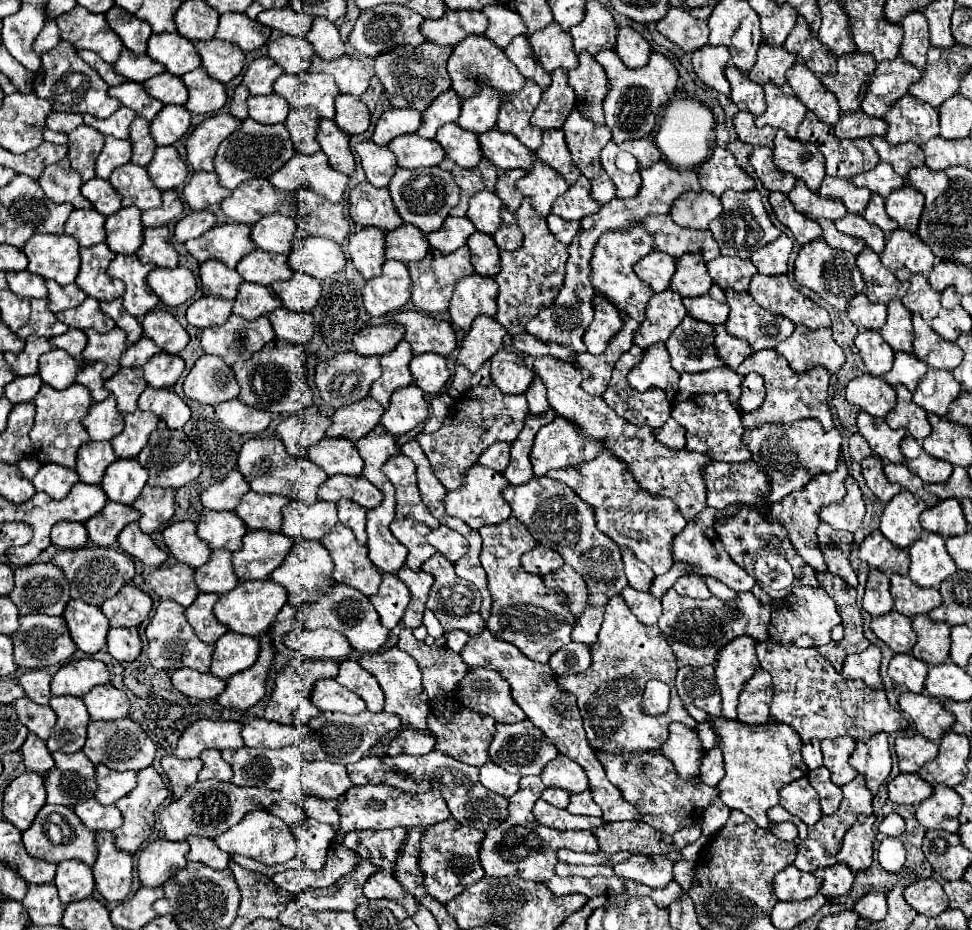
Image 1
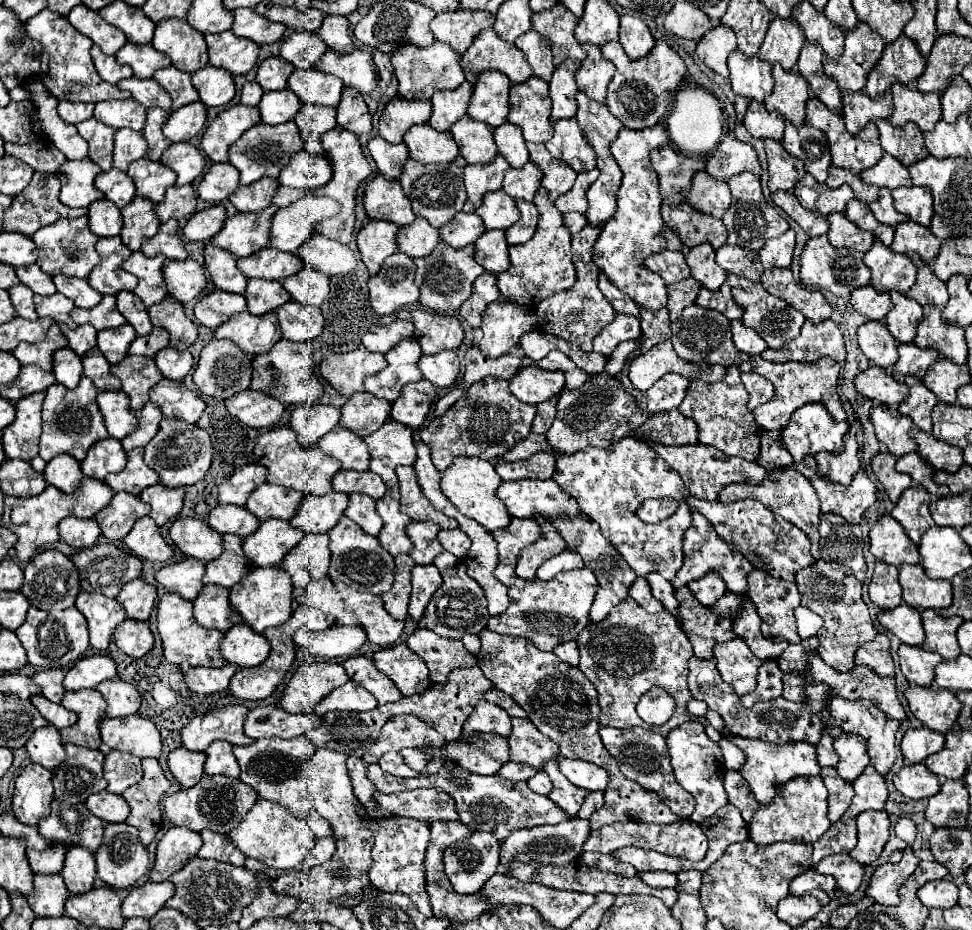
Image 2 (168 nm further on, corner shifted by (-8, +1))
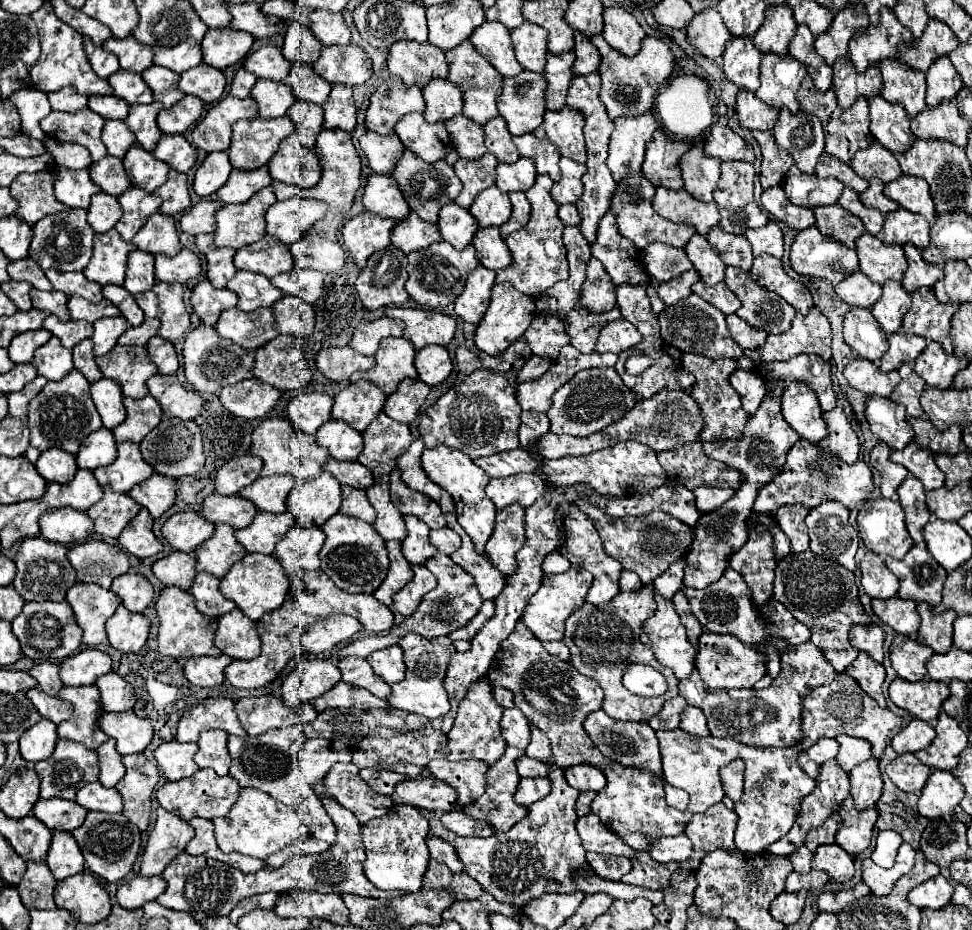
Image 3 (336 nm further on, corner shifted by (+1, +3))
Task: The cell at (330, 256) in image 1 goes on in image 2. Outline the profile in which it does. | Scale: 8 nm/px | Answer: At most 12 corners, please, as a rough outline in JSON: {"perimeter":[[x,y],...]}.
{"perimeter":[[311,236],[299,256],[333,276],[355,270],[349,246]]}

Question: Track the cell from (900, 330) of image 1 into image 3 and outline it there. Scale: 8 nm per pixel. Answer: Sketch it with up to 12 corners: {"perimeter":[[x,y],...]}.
{"perimeter":[[884,282],[872,314],[886,334],[902,328],[912,298],[900,282]]}

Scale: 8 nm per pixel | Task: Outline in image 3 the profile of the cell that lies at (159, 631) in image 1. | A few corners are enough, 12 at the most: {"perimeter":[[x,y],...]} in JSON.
{"perimeter":[[164,588],[156,600],[158,652],[218,656],[216,618],[190,592]]}

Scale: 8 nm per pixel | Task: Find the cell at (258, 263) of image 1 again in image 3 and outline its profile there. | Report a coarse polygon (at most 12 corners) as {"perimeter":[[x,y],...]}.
{"perimeter":[[272,236],[236,250],[238,270],[272,278],[294,266],[290,246]]}

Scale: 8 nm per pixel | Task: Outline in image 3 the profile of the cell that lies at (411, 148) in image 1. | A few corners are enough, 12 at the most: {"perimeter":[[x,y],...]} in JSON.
{"perimeter":[[408,114],[394,132],[426,162],[452,152],[444,122]]}

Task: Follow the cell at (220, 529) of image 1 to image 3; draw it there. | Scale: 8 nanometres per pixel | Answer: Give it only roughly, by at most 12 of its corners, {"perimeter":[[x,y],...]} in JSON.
{"perimeter":[[210,494],[202,516],[212,524],[248,526],[256,508],[242,496]]}

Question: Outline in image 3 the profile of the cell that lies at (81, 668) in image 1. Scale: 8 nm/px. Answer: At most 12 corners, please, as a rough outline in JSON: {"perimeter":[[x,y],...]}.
{"perimeter":[[86,648],[60,664],[66,686],[90,686],[112,670],[108,654]]}

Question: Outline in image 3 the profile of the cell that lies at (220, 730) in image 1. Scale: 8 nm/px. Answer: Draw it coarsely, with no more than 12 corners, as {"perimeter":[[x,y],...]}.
{"perimeter":[[208,698],[186,710],[178,742],[198,742],[200,732],[246,734],[230,698]]}

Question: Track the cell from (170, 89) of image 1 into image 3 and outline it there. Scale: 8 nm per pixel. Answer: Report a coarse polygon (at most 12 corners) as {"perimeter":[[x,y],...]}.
{"perimeter":[[150,66],[142,72],[154,98],[170,108],[184,98],[178,74]]}

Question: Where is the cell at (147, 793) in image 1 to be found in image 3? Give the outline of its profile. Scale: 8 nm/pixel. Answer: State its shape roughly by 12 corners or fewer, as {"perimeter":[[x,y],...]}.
{"perimeter":[[144,754],[124,756],[116,784],[122,814],[146,832],[158,768]]}

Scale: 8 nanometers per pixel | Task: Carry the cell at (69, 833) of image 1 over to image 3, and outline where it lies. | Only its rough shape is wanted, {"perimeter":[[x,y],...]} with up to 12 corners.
{"perimeter":[[52,798],[34,804],[34,816],[50,830],[74,832],[88,810]]}

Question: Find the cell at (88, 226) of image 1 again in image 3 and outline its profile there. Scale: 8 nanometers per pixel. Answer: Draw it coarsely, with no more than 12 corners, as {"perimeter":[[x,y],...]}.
{"perimeter":[[94,194],[88,224],[108,232],[122,210],[114,196]]}

